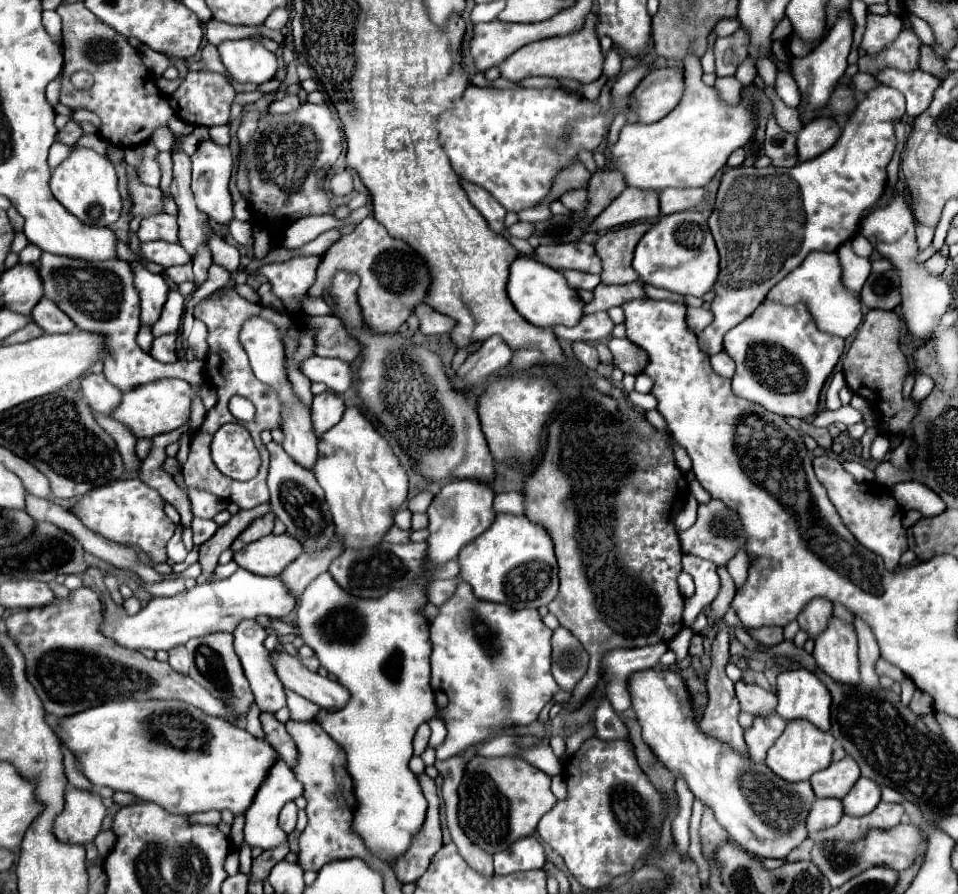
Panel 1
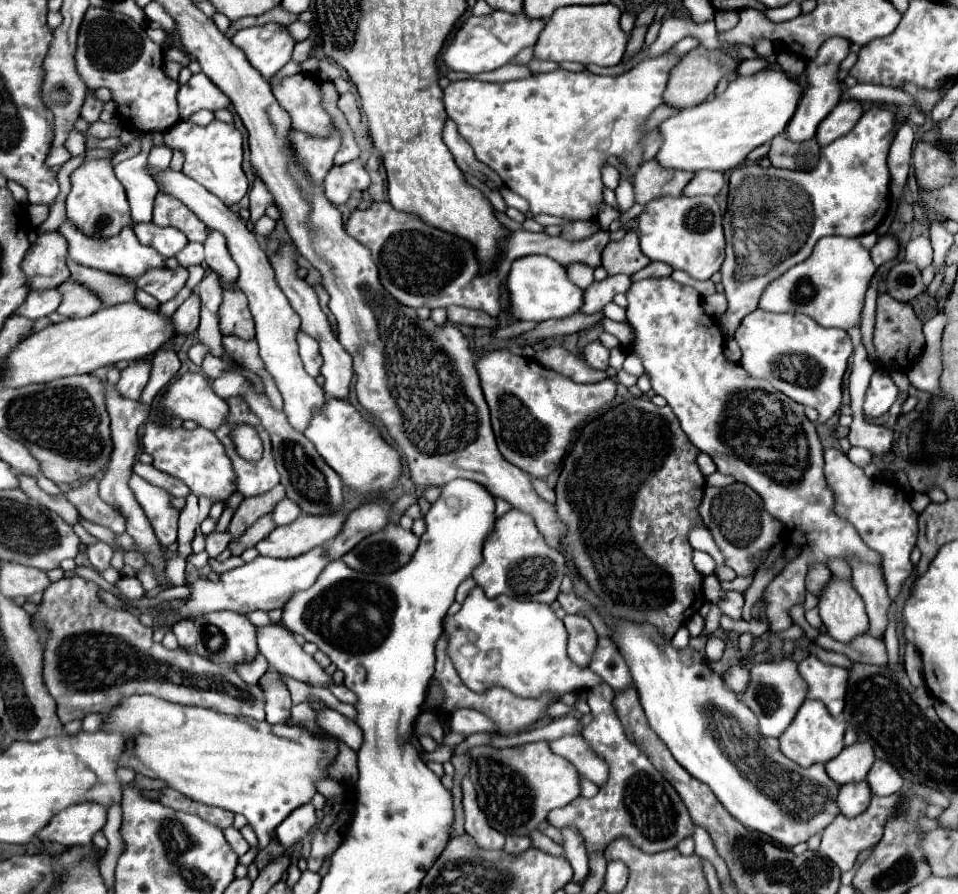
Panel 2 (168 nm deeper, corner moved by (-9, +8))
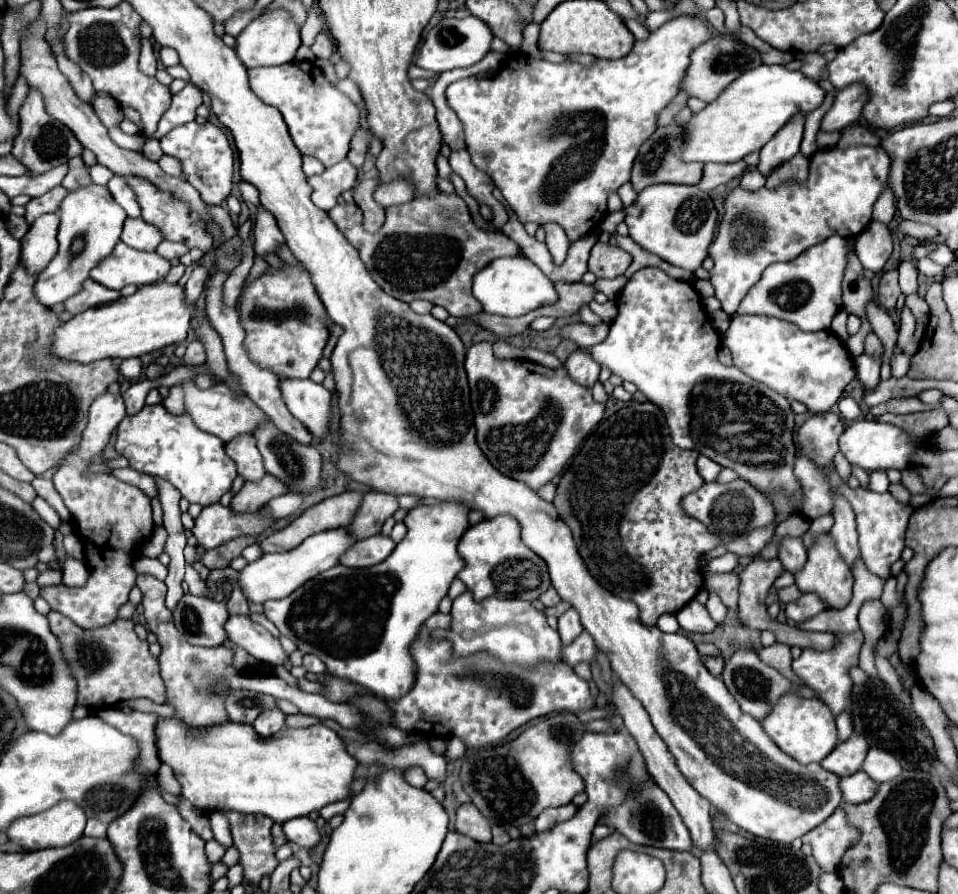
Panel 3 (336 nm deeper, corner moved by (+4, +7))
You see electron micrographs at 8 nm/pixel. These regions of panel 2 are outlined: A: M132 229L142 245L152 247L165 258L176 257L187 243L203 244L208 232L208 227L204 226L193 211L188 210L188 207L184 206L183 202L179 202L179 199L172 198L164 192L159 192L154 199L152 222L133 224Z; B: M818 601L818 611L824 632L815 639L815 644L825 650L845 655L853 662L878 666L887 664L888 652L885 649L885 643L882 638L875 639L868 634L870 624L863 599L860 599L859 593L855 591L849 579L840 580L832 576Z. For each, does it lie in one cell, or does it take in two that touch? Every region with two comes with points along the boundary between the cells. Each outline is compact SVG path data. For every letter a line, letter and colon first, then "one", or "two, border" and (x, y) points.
A: two, border (151, 222), (155, 222), (160, 226), (174, 226), (190, 241)
B: two, border (823, 632), (841, 642), (849, 642), (860, 634), (867, 634)

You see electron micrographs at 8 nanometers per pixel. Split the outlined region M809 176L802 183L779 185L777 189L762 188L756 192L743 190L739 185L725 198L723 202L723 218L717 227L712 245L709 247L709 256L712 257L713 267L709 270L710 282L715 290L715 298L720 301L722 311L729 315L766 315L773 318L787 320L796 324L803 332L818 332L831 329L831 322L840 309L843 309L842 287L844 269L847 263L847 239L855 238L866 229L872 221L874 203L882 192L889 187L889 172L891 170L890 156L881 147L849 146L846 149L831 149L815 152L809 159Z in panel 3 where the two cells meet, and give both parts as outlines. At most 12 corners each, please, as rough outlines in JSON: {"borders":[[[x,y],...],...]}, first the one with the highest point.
{"borders":[[[881,147],[725,198],[709,280],[737,315],[770,264],[859,236],[889,187]],[[847,239],[770,264],[737,315],[803,332],[843,309]]]}

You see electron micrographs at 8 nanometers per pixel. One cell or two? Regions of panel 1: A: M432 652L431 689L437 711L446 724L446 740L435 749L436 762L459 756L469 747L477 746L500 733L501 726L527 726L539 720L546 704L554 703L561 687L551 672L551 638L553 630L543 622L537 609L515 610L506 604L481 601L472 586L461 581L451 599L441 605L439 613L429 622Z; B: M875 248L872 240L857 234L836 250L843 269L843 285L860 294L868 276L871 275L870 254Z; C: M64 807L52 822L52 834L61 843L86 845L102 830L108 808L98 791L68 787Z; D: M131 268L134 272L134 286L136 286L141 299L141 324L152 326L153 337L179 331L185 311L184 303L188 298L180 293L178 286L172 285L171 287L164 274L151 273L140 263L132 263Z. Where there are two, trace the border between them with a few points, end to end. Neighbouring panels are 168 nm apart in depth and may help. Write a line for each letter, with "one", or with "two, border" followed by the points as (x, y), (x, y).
A: one
B: two, border (851, 241), (850, 247), (857, 254), (869, 258)
C: one
D: two, border (170, 286), (161, 312), (152, 326)

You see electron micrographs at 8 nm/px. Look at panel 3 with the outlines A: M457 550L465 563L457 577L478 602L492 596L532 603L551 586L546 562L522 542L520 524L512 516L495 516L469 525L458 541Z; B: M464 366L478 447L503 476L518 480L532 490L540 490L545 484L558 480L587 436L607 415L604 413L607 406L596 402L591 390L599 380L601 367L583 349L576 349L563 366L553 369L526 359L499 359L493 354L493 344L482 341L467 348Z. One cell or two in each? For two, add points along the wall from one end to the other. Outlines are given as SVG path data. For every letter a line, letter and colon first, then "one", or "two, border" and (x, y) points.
A: one
B: two, border (563, 365), (567, 374), (572, 379), (590, 388)

